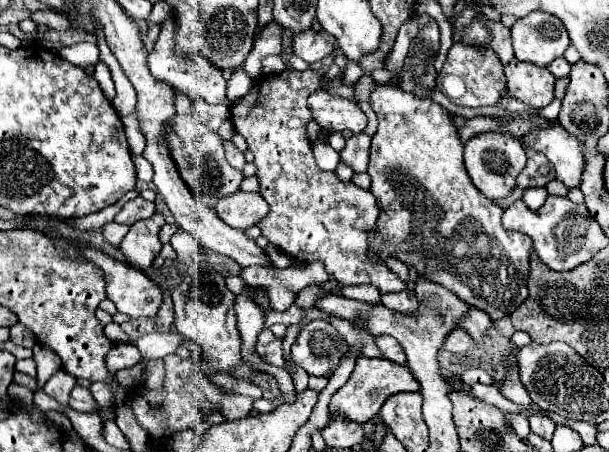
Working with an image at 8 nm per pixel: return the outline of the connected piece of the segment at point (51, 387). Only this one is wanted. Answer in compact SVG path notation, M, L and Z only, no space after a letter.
M58 370L44 386L44 392L52 398L56 398L58 402L62 404L68 404L68 398L70 398L70 392L72 388L76 386L76 378L66 374L66 370Z

